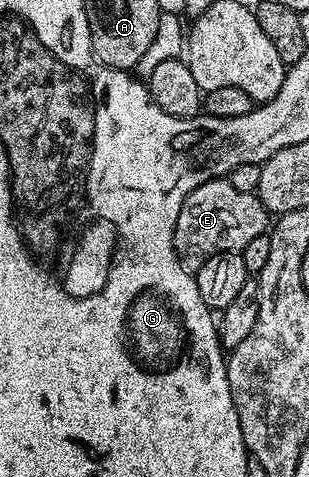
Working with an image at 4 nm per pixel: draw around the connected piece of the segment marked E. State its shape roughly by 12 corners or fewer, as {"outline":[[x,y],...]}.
{"outline":[[227,178],[183,202],[173,245],[188,272],[266,235],[271,213]]}

